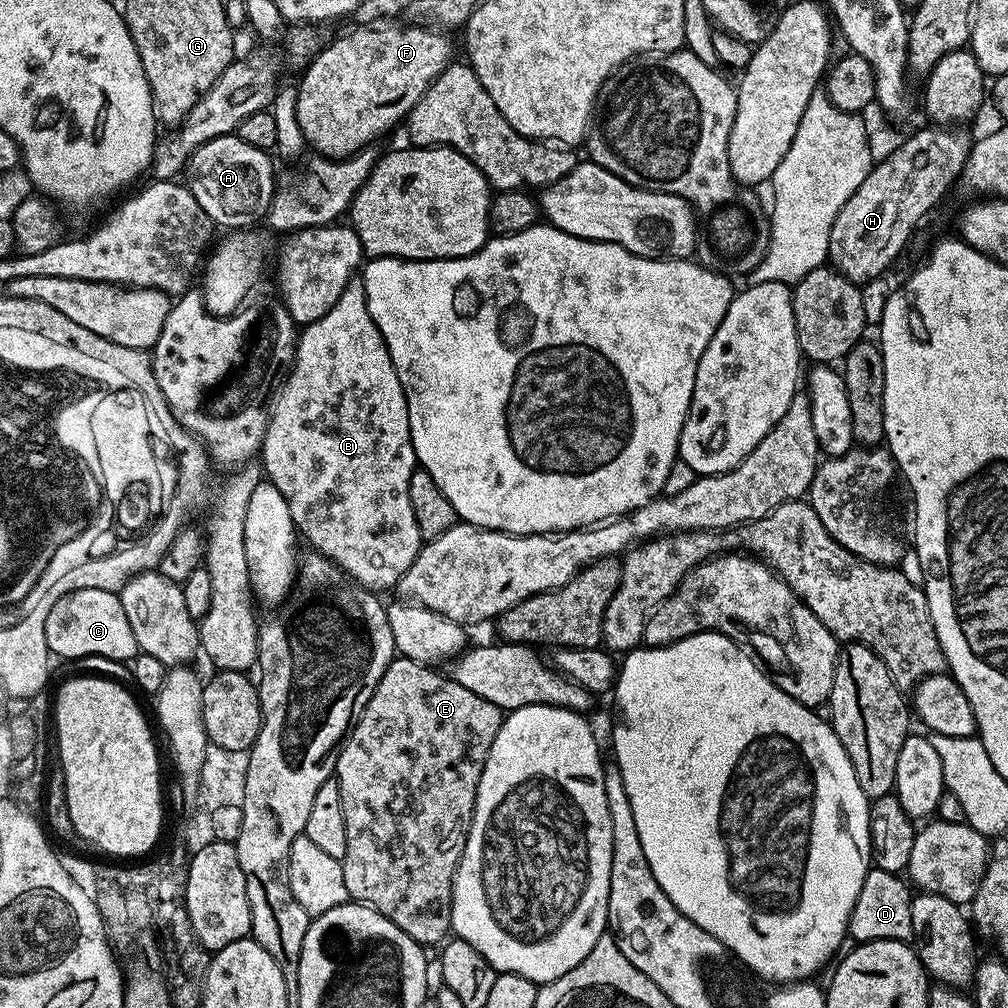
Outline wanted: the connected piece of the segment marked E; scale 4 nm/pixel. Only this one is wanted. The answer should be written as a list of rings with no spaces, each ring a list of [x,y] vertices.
[[[393,658],[390,666],[386,666],[370,702],[366,702],[359,709],[358,719],[341,743],[334,773],[338,790],[342,790],[342,814],[346,814],[346,854],[342,863],[349,897],[355,903],[367,904],[369,908],[378,910],[378,914],[390,918],[390,922],[394,922],[398,930],[410,934],[410,938],[414,938],[421,946],[436,943],[439,945],[449,935],[452,926],[450,910],[454,874],[464,853],[468,827],[472,825],[478,782],[482,778],[482,770],[486,766],[490,746],[494,746],[494,738],[498,738],[498,730],[505,717],[505,713],[498,706],[494,706],[494,702],[486,702],[486,698],[478,698],[478,694],[466,690],[466,686],[458,686],[458,682],[454,682],[451,675],[444,673],[443,676],[442,673],[435,672],[436,670],[435,667],[419,664],[416,660]]]

